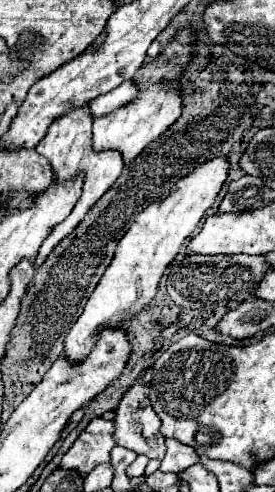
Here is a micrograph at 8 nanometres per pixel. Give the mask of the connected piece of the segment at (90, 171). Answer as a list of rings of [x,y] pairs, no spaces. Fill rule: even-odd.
[[[87,104],[81,106],[81,108],[69,110],[69,112],[61,114],[59,118],[53,120],[53,124],[49,126],[45,138],[35,146],[37,152],[41,156],[45,156],[51,162],[51,166],[55,166],[55,176],[59,180],[73,178],[77,174],[77,170],[85,172],[85,184],[83,184],[81,198],[77,200],[71,214],[61,224],[57,224],[53,228],[49,238],[45,238],[45,242],[43,242],[41,250],[39,250],[35,266],[41,266],[43,260],[51,254],[53,246],[57,246],[65,236],[69,236],[73,232],[73,228],[77,228],[77,224],[83,220],[87,210],[105,194],[105,190],[109,190],[109,186],[119,178],[119,174],[123,170],[123,156],[117,150],[101,150],[101,152],[93,150],[93,146],[91,146],[91,124],[93,124],[93,116],[91,116],[91,110],[89,110]]]

